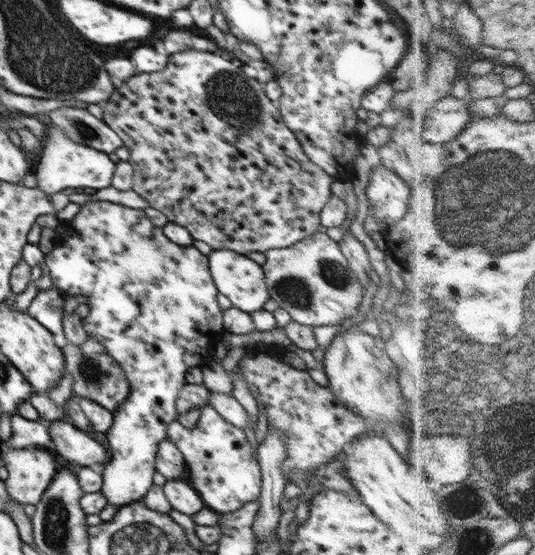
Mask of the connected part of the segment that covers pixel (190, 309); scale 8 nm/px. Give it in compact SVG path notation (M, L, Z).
M88 201L80 207L80 211L65 223L68 227L66 241L60 246L52 248L46 255L45 271L47 271L52 279L53 286L59 288L67 296L87 296L90 312L86 318L82 320L82 327L88 336L96 337L96 339L104 345L104 349L109 356L124 370L126 379L129 381L129 398L124 400L123 404L113 414L112 427L106 432L108 446L112 450L110 460L101 469L103 477L103 486L101 494L108 500L108 504L116 507L126 507L127 504L140 502L144 496L147 496L149 489L154 485L153 474L155 473L155 458L158 450L158 444L167 438L167 430L174 422L177 422L177 411L175 402L187 384L185 380L186 372L190 368L199 367L206 362L206 358L212 353L214 346L221 341L225 328L223 326L223 310L218 306L216 294L218 289L211 277L209 269L209 260L205 254L202 254L193 244L181 247L168 240L162 232L162 228L156 227L148 217L144 210L128 208L122 204L115 204L108 201Z

